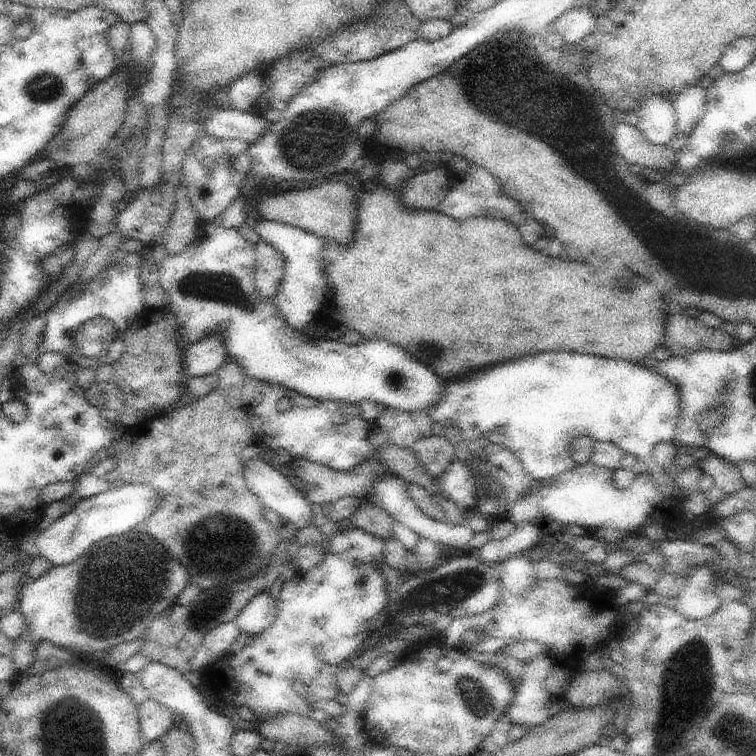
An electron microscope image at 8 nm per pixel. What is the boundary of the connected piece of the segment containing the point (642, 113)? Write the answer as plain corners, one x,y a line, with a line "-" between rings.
650,96
636,113
637,128
652,144
670,144
678,134
678,120
673,102
662,96

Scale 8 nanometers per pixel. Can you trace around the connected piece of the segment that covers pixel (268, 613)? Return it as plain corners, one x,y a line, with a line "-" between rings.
268,591
258,592
241,610
236,624
241,632
250,636
262,634
266,628
272,626
277,617
277,599
270,596

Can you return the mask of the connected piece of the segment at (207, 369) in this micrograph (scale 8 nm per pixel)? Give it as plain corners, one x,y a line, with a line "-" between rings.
214,332
198,336
194,344
184,348
183,361
187,376
201,377
218,373
227,360
224,338

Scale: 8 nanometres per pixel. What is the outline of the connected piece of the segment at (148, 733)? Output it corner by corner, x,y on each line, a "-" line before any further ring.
148,699
139,704
139,722
143,740
150,744
174,727
174,713
161,702

